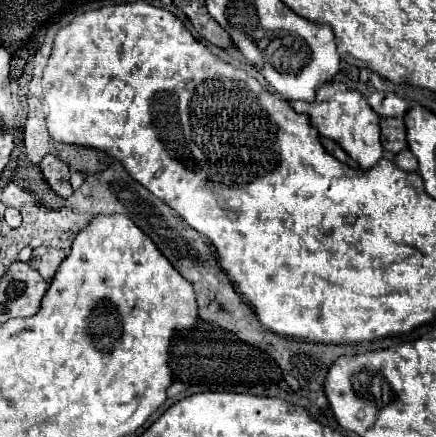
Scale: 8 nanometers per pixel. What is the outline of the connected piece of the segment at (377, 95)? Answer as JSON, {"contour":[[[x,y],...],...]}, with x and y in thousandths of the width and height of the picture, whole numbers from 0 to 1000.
{"contour":[[[858,206],[849,220],[839,220],[839,229],[853,243],[853,252],[876,270],[890,270],[890,265],[922,270],[936,252],[931,229],[913,224],[908,215],[890,215],[890,211],[872,211],[872,206]]]}

